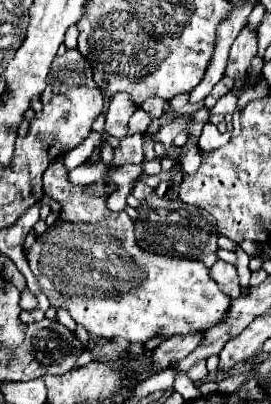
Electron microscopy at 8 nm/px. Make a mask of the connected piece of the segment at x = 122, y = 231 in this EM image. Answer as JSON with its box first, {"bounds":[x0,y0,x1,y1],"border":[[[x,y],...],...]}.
{"bounds":[26,157,232,343],"border":[[[62,157],[46,169],[44,191],[62,205],[60,219],[46,229],[44,237],[36,237],[36,243],[26,251],[26,261],[38,279],[40,291],[50,299],[50,307],[66,309],[88,333],[104,339],[124,337],[130,343],[146,343],[158,335],[172,337],[178,333],[206,331],[226,315],[232,299],[212,281],[204,263],[142,251],[134,239],[134,221],[124,211],[110,211],[104,197],[88,197],[82,185],[72,185]]]}

